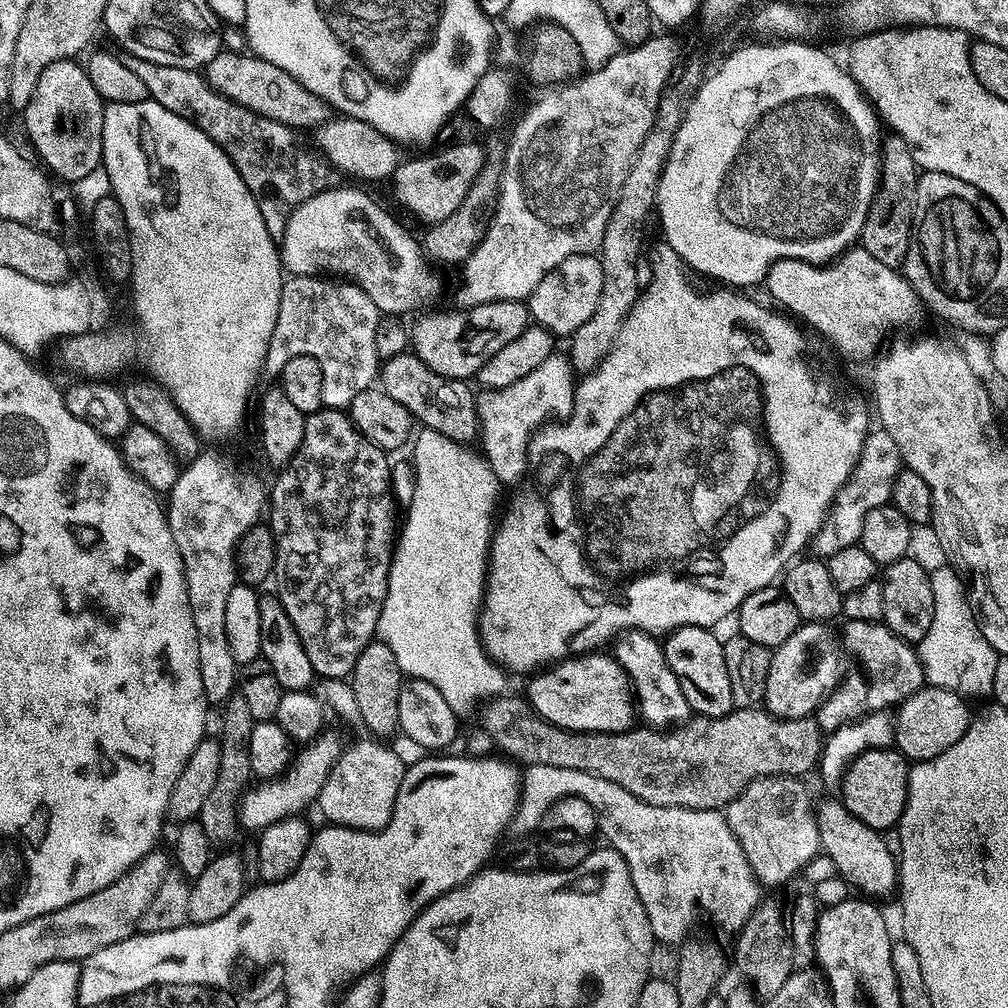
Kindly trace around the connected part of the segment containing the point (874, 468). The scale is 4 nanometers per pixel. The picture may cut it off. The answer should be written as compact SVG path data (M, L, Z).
M873 427L864 439L864 449L858 458L856 469L838 490L836 499L832 501L832 506L824 517L823 526L816 532L814 548L816 544L817 557L827 558L838 554L838 550L846 550L846 546L859 544L862 522L866 522L866 514L891 501L894 484L903 468L904 459L898 448L898 442L894 442L894 438L890 438L890 434L886 434L884 428Z

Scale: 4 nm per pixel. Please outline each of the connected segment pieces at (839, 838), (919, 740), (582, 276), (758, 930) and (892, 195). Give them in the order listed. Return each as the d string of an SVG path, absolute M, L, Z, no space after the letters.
M839 801L830 802L820 809L818 823L823 853L832 856L837 873L851 887L858 886L863 895L874 898L895 893L898 886L898 862L877 829L855 818Z
M925 686L906 698L894 712L894 747L909 762L933 760L945 752L962 734L966 734L970 723L969 701L964 696L948 689Z
M595 255L571 256L566 262L558 262L554 270L534 286L526 303L531 319L553 337L571 337L598 310L598 298L602 298L602 266Z
M765 901L752 912L750 918L737 931L734 944L734 964L753 993L762 1000L773 997L788 981L794 971L788 926L782 914L770 902Z
M888 134L880 145L879 179L876 193L868 207L866 220L860 231L859 247L865 248L882 266L899 269L906 258L912 237L912 212L916 209L916 178L918 169L910 146L900 136Z

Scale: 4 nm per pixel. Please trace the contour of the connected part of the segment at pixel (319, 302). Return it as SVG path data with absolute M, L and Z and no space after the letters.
M289 275L282 286L282 294L278 302L278 322L274 322L274 334L270 334L270 346L264 359L263 379L276 382L280 379L282 366L290 362L290 358L309 356L322 366L322 398L324 407L347 409L348 405L362 394L362 390L373 387L378 376L378 361L374 350L374 330L378 330L378 322L382 313L376 309L374 302L366 298L364 291L357 284L341 282L336 278L319 276Z

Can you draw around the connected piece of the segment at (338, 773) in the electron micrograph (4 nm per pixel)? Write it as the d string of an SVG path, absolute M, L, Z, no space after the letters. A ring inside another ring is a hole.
M367 739L345 749L334 770L330 770L326 786L322 786L318 809L320 808L321 814L328 819L325 821L329 825L357 828L363 832L378 832L392 820L394 802L402 786L406 760L394 749L387 748L384 745L387 743Z

